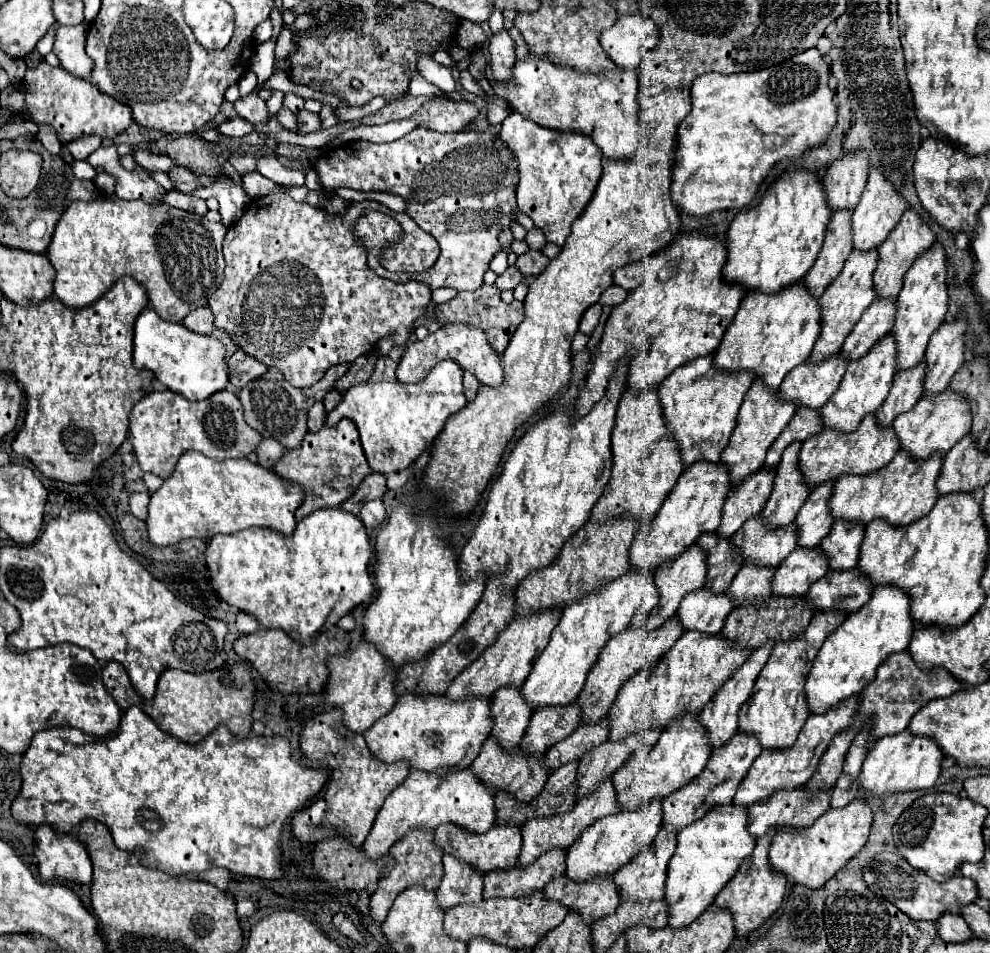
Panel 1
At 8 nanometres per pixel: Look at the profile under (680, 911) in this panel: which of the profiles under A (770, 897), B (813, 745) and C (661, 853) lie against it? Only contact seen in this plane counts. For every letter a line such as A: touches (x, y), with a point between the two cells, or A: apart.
A: touches (736, 873)
B: touches (738, 806)
C: touches (667, 866)

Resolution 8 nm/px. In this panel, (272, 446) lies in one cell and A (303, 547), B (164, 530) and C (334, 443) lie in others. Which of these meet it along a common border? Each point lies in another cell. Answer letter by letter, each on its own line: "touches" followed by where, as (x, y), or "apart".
A: apart
B: touches (264, 467)
C: touches (280, 459)

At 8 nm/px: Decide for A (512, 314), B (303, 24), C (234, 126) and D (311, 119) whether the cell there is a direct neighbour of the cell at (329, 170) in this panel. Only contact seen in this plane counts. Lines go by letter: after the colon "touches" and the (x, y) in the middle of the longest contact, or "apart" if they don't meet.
A: touches (471, 291)
B: apart
C: apart
D: apart

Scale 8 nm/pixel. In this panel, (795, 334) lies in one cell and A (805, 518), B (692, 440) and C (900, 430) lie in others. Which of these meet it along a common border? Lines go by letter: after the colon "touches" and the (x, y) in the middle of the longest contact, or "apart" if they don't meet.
A: apart
B: touches (730, 371)
C: apart

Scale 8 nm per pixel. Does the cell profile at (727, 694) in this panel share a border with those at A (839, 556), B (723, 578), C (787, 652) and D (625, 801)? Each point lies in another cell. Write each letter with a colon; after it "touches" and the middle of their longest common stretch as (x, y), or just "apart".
A: apart
B: apart
C: touches (753, 686)
D: touches (705, 731)

